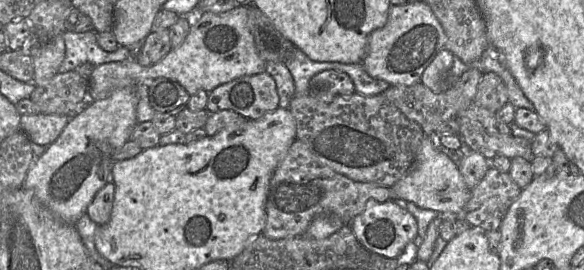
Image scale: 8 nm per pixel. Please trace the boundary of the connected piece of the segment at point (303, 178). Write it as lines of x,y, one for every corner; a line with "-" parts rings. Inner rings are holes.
296,139
271,177
266,202
266,224
262,234
272,240
303,235
312,220
319,215
336,215
344,224
350,225
353,218
364,210
369,199
378,202
390,200
390,188
374,183
356,182
336,173
319,164
307,145

